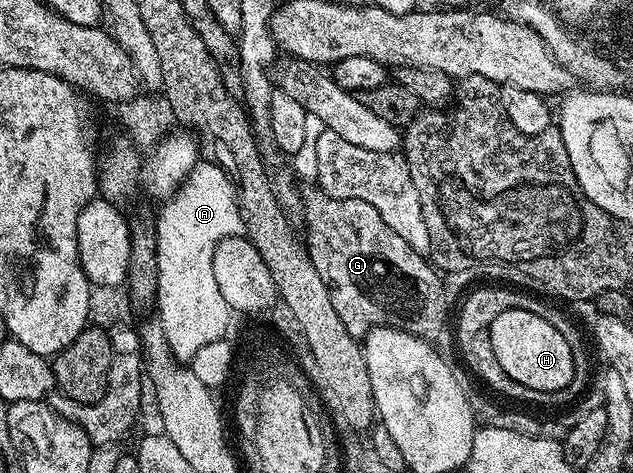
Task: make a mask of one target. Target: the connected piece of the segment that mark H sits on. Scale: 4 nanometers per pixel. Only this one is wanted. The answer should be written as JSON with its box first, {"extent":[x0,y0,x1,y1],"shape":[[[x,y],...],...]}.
{"extent":[489,309,574,391],"shape":[[[509,309],[499,314],[489,327],[490,348],[505,374],[529,389],[559,391],[569,387],[574,376],[573,354],[565,337],[549,322],[529,310]]]}

